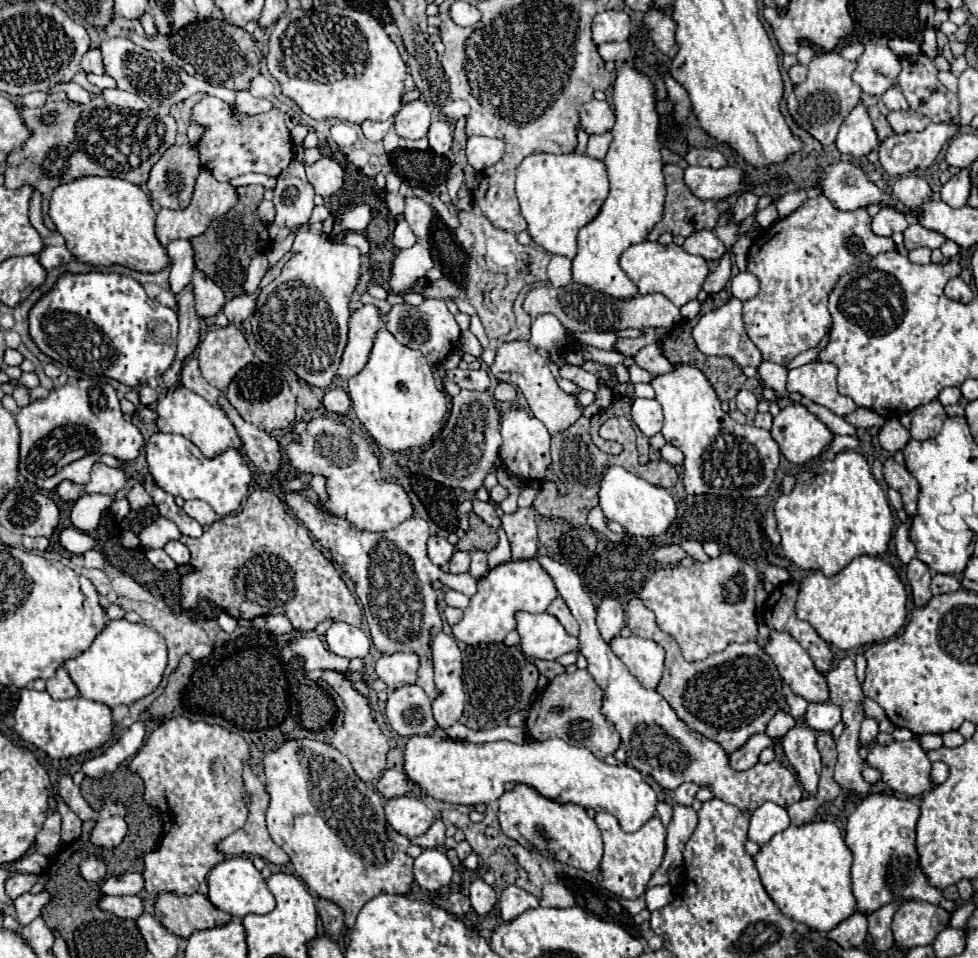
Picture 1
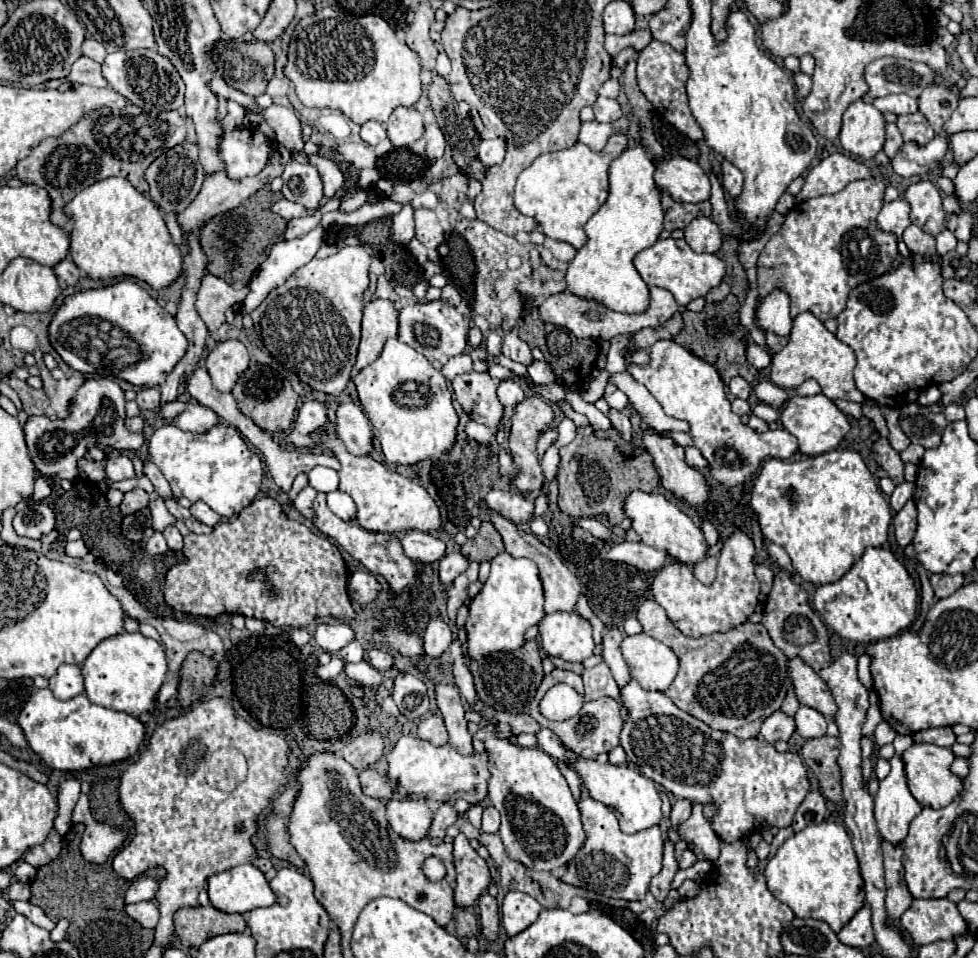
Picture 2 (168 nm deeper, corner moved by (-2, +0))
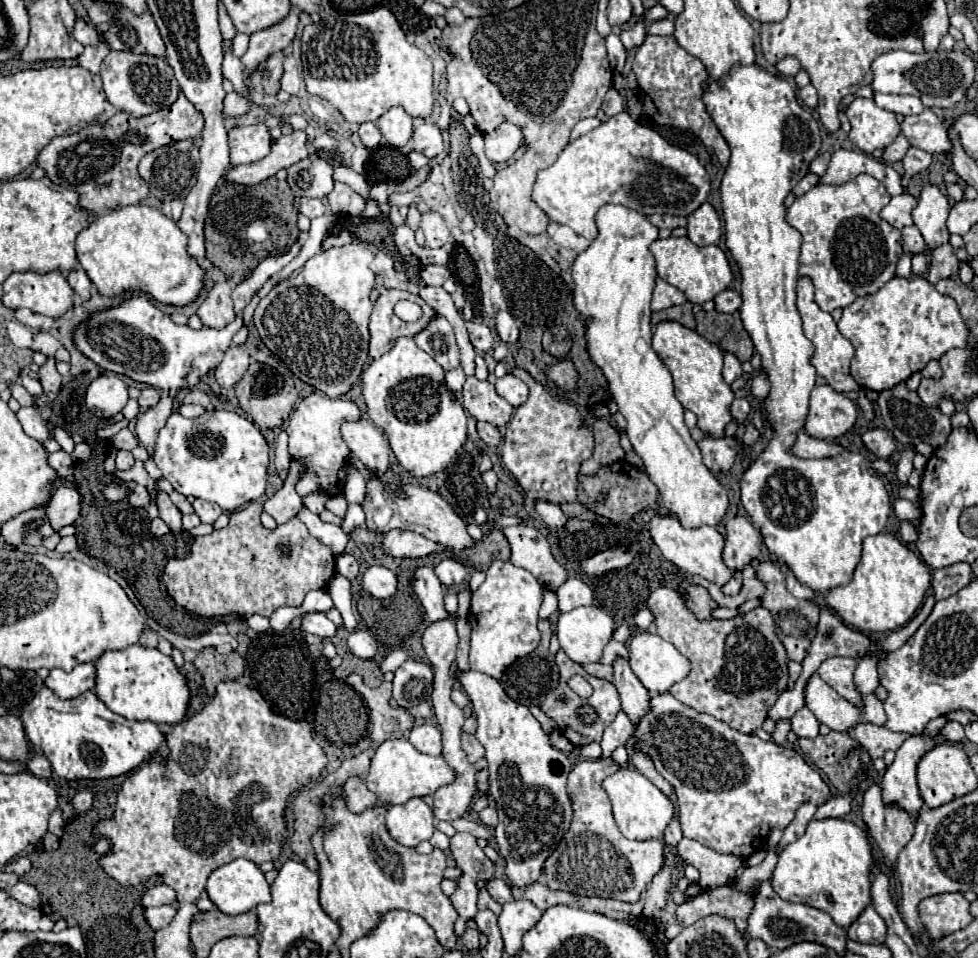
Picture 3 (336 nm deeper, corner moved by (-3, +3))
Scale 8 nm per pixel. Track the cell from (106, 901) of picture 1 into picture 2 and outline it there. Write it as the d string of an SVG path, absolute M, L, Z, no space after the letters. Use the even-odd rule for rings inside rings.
M138 902L138 904L126 904L126 914L134 920L138 920L144 928L156 928L160 912L156 902Z

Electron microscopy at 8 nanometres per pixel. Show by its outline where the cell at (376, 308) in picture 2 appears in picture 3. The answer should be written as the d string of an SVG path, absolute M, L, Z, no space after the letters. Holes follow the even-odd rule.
M383 289L379 299L375 301L371 319L369 319L369 357L371 359L379 359L383 353L387 353L387 349L391 349L391 345L395 343L397 337L415 337L415 333L419 333L419 329L423 329L423 325L427 325L427 321L435 317L435 311L419 297L419 295L411 295L407 291L399 291L399 289ZM399 299L409 299L413 303L417 303L423 309L423 317L415 323L405 323L401 321L395 313L393 313L393 305Z

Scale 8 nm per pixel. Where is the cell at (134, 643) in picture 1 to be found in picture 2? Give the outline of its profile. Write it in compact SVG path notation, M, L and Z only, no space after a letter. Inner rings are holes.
M122 632L114 638L100 642L82 666L86 696L98 706L126 712L132 716L140 716L142 712L152 712L156 708L156 696L166 678L166 672L168 668L162 644L142 636L140 632Z

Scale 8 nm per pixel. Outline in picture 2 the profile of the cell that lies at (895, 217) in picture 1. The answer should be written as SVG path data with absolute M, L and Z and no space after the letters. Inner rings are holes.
M904 198L884 204L876 222L880 230L902 236L902 232L910 226L910 204Z

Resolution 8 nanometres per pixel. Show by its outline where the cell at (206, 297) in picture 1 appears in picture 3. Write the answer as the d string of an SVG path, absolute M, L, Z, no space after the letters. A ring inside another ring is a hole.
M217 281L201 303L197 315L205 327L223 329L225 325L229 325L235 317L231 303L231 285L227 281Z

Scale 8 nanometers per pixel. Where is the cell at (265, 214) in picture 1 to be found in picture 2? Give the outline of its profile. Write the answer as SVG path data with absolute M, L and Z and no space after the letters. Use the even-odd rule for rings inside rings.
M280 200L280 202L276 202L276 204L272 206L272 210L274 210L276 214L280 214L282 218L286 218L286 220L310 216L310 214L316 212L316 210L312 210L312 208L302 208L302 204L294 204L294 202L290 202L290 200Z

